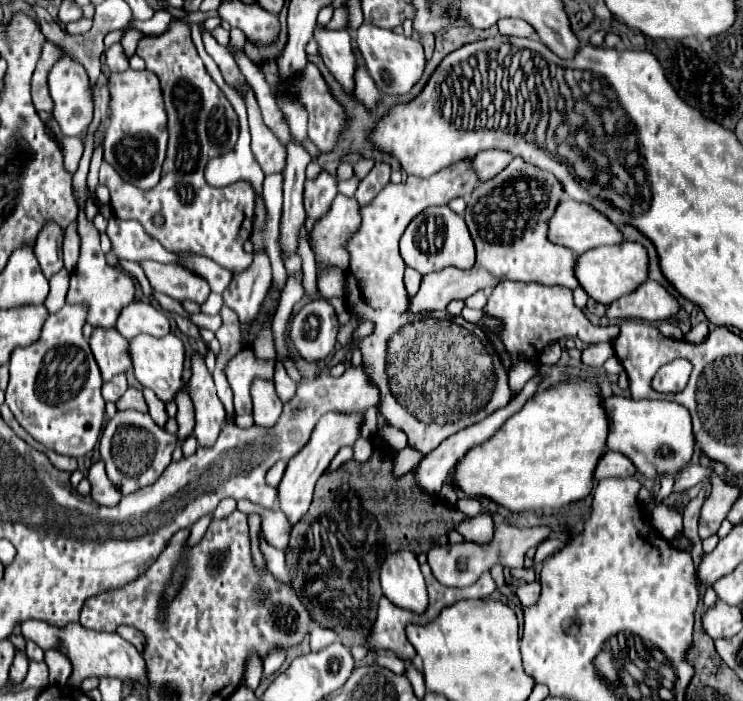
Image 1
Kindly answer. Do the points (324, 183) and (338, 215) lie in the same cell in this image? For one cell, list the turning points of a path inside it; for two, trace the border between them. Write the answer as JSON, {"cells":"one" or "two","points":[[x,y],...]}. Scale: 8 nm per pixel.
{"cells":"two","points":[[312,245],[311,234],[316,223],[328,214],[333,200],[339,194]]}

